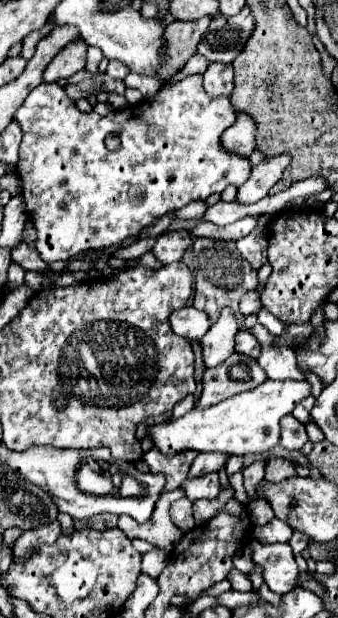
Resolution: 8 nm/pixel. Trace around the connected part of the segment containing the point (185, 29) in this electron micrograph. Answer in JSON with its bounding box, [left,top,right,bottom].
[166,17,212,69]

